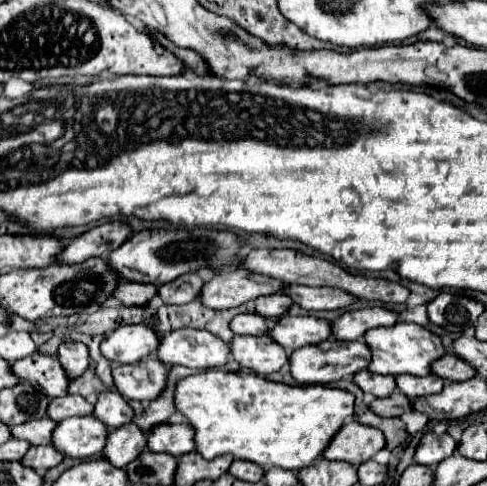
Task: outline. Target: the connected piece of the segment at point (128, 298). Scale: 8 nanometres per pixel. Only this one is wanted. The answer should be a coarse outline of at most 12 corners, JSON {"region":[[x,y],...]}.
{"region":[[124,282],[114,292],[124,306],[146,306],[156,286]]}

